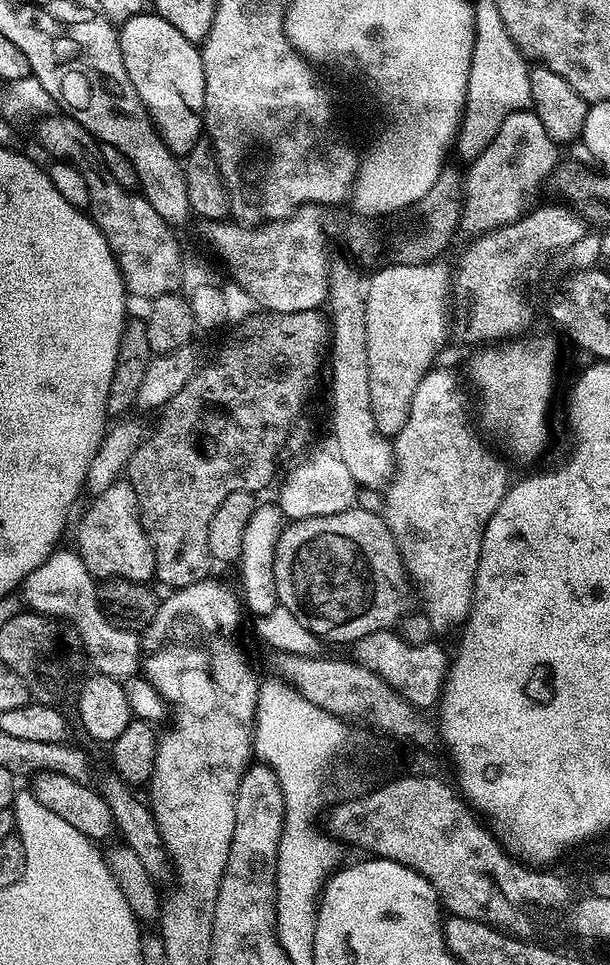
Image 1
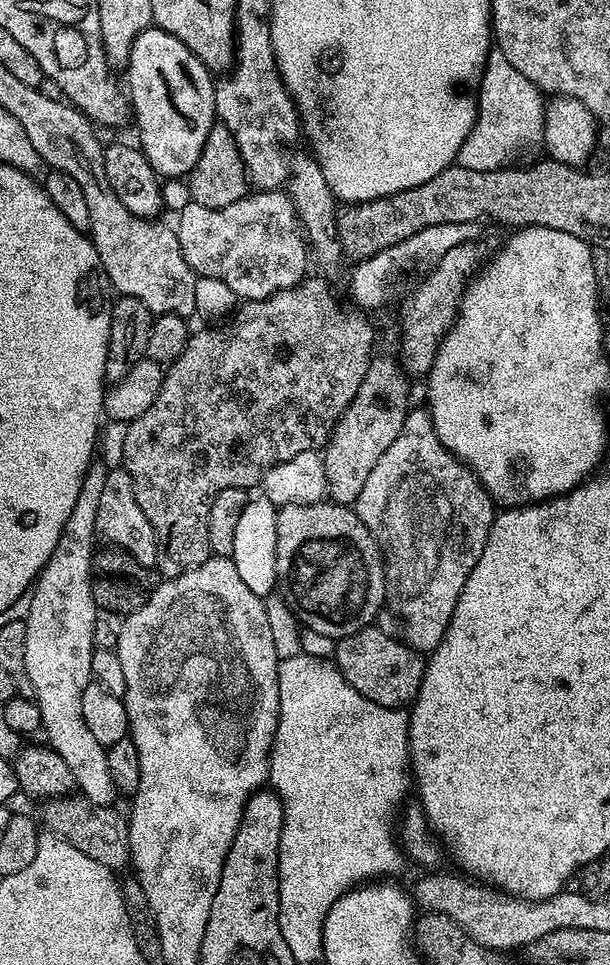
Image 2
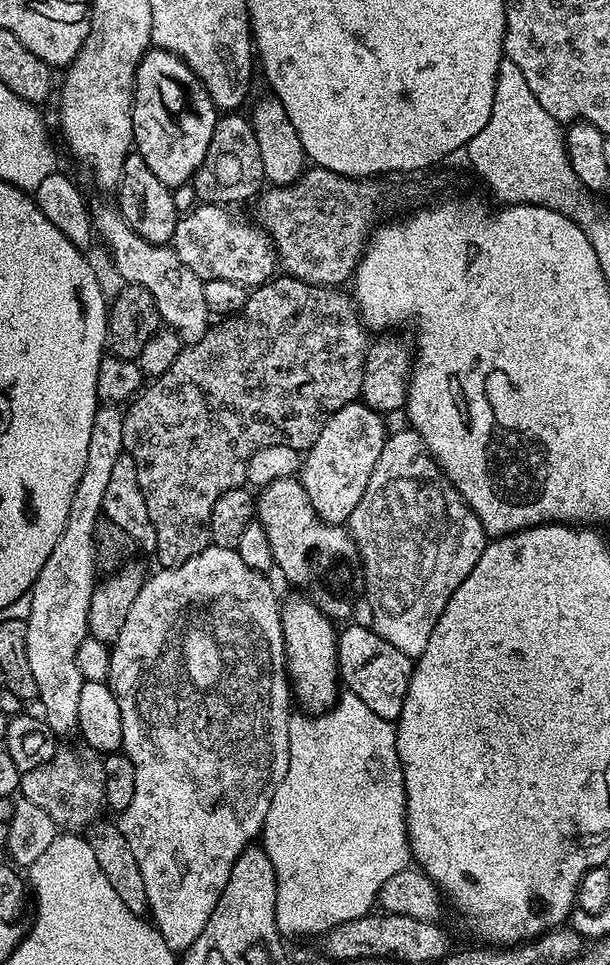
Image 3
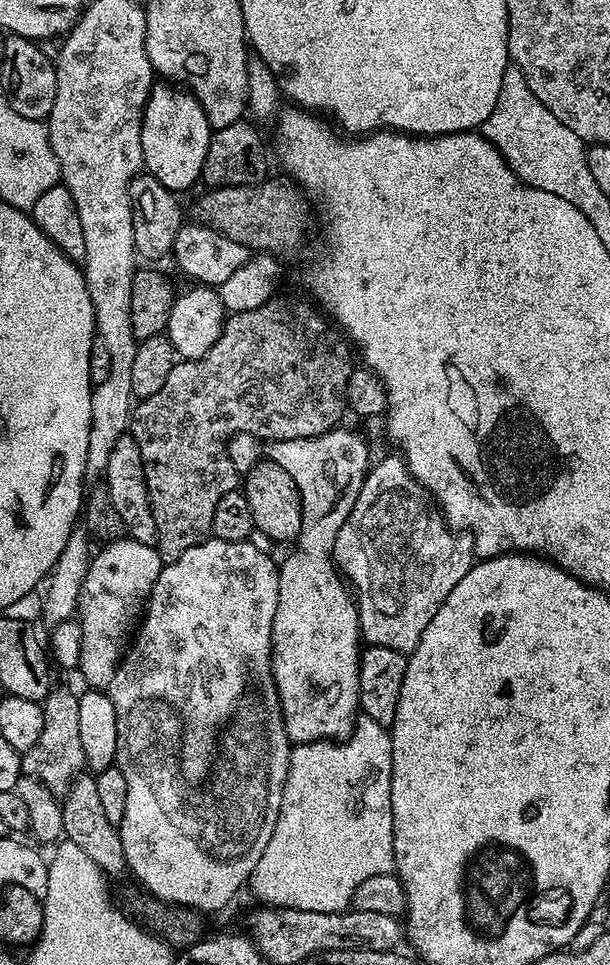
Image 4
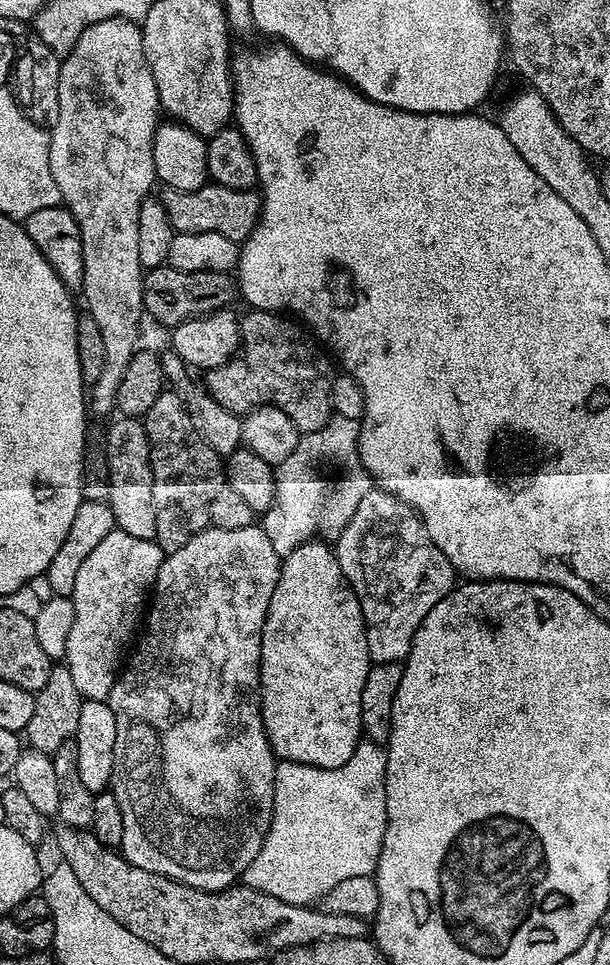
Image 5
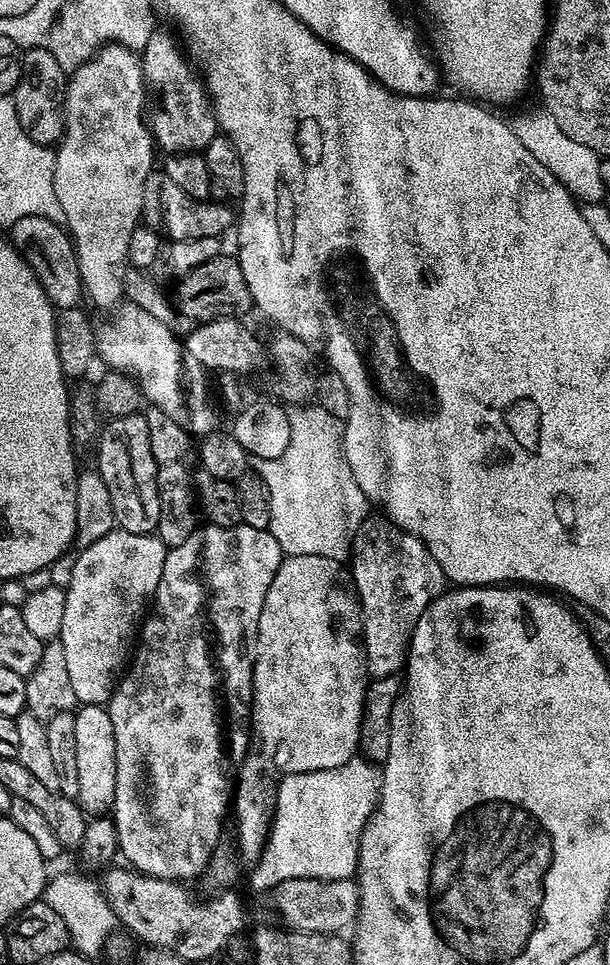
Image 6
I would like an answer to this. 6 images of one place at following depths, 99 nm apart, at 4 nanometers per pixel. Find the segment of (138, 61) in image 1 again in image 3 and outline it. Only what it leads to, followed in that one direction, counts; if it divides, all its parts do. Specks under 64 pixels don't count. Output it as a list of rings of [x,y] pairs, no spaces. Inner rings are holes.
[[[145,52],[136,71],[136,95],[132,98],[132,132],[135,151],[146,162],[150,174],[158,177],[158,182],[175,190],[185,187],[195,177],[198,166],[202,166],[202,158],[206,158],[217,119],[218,109],[206,86],[196,77],[194,70],[186,66],[184,60],[173,52]]]

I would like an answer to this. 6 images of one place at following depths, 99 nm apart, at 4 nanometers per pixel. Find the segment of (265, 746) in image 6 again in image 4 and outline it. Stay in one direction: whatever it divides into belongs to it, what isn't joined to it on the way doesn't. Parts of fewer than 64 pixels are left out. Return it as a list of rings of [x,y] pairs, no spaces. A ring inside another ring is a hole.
[[[344,427],[331,428],[329,432],[314,438],[282,440],[271,445],[271,463],[282,466],[282,470],[294,478],[302,506],[302,526],[294,544],[296,549],[285,558],[284,564],[282,560],[278,568],[278,610],[274,610],[272,627],[274,686],[278,690],[286,734],[293,745],[312,744],[316,740],[347,740],[358,719],[358,674],[362,651],[360,609],[345,581],[338,575],[333,560],[338,530],[342,530],[342,522],[350,518],[350,510],[354,510],[354,502],[358,502],[358,494],[368,475],[370,459],[368,460],[368,444],[364,441],[363,434]]]

